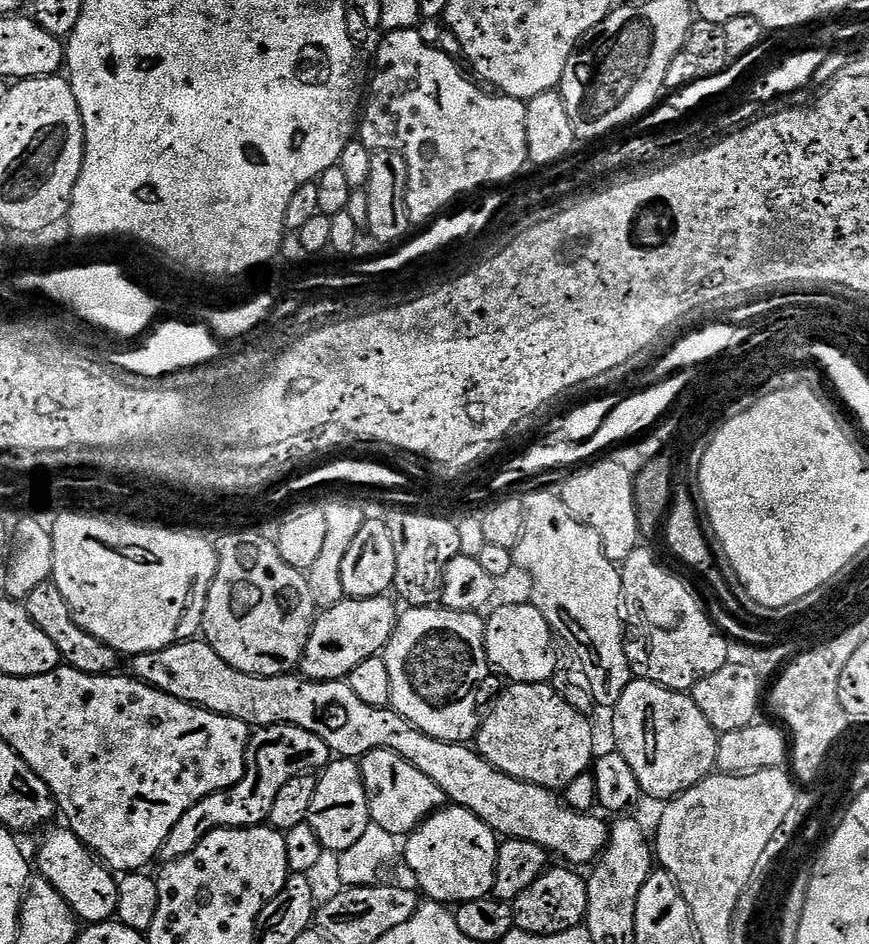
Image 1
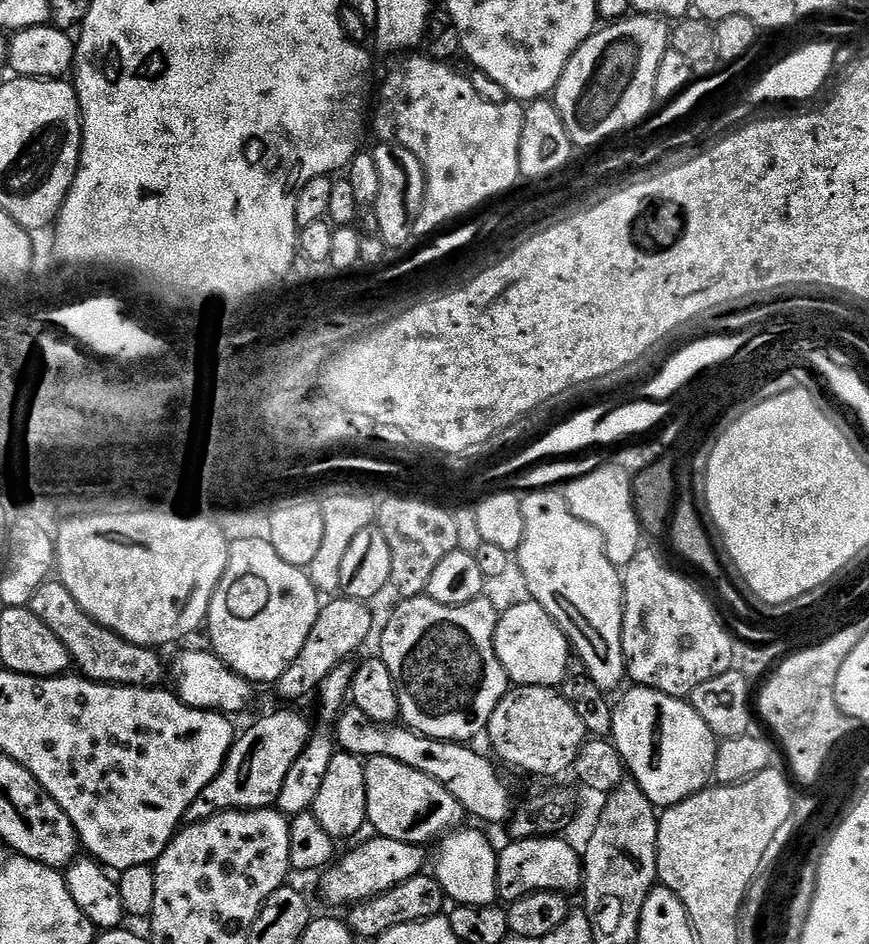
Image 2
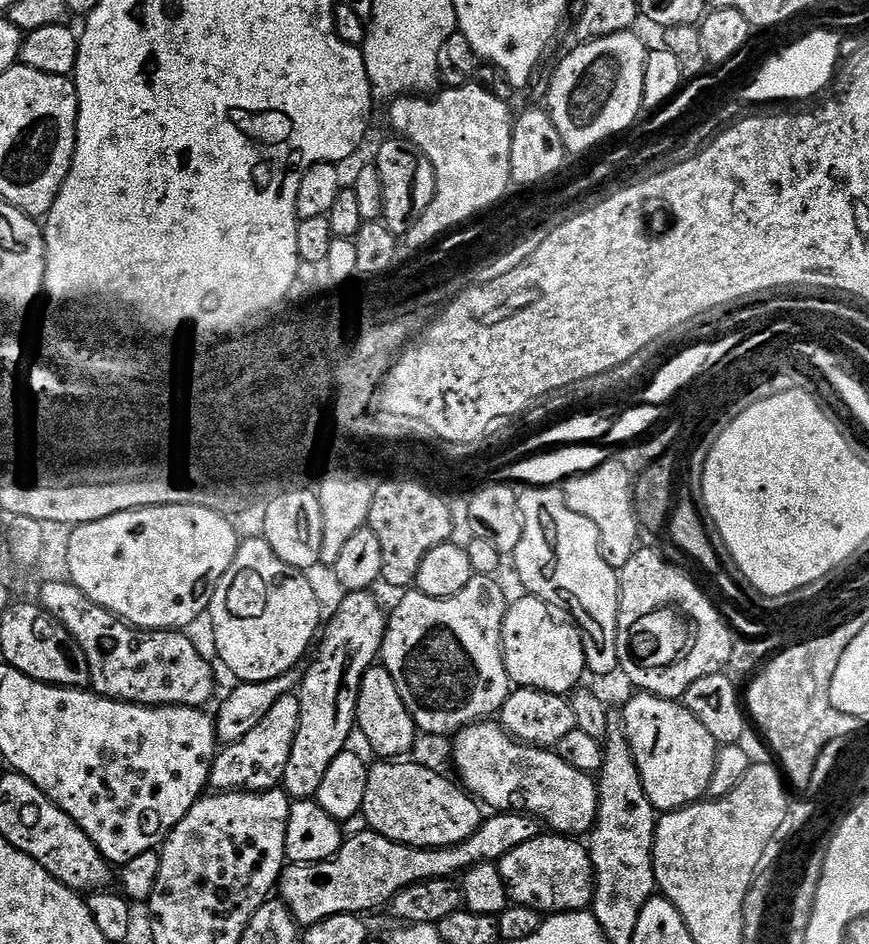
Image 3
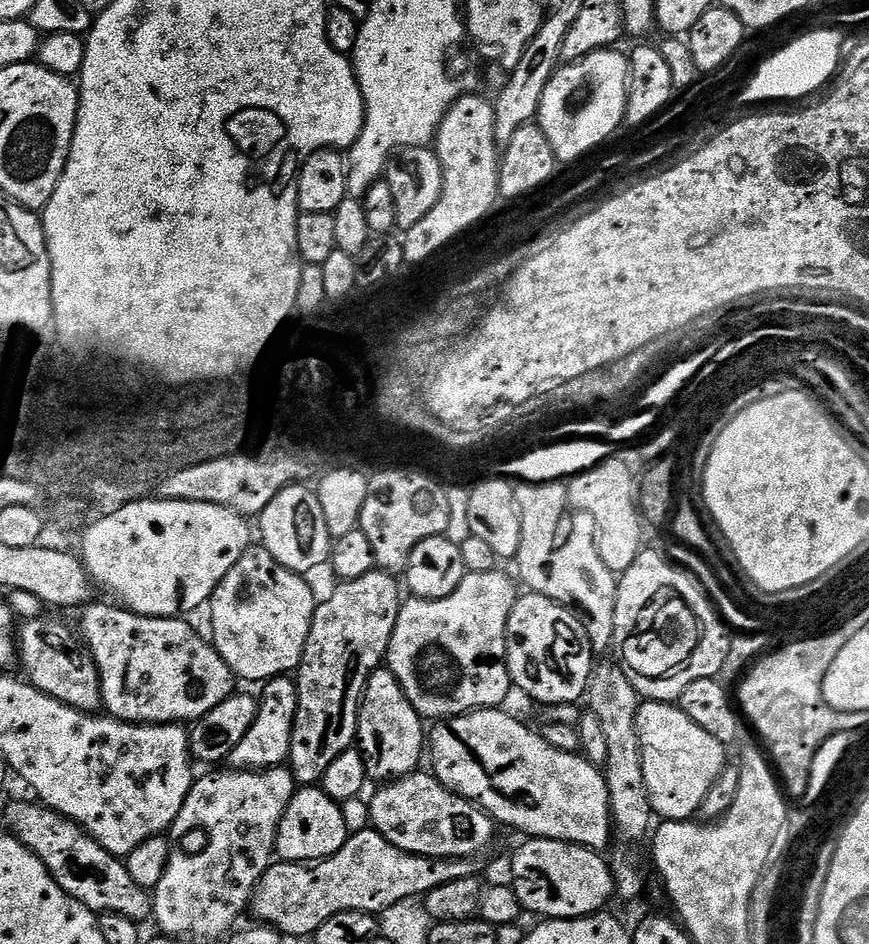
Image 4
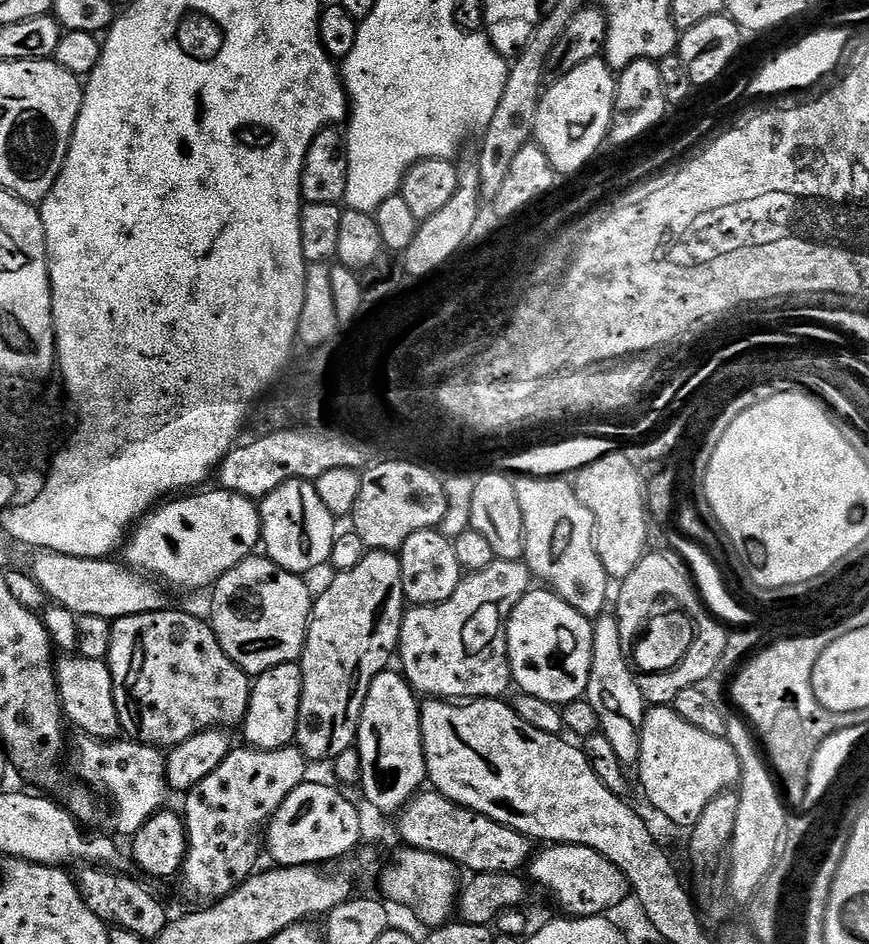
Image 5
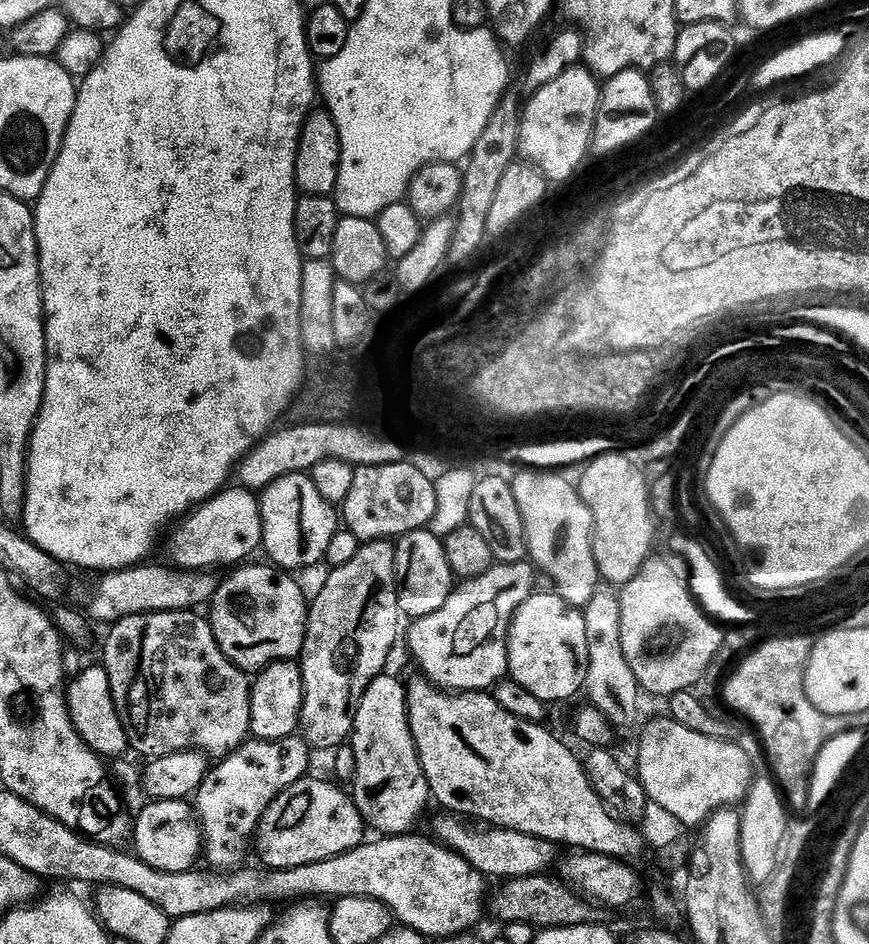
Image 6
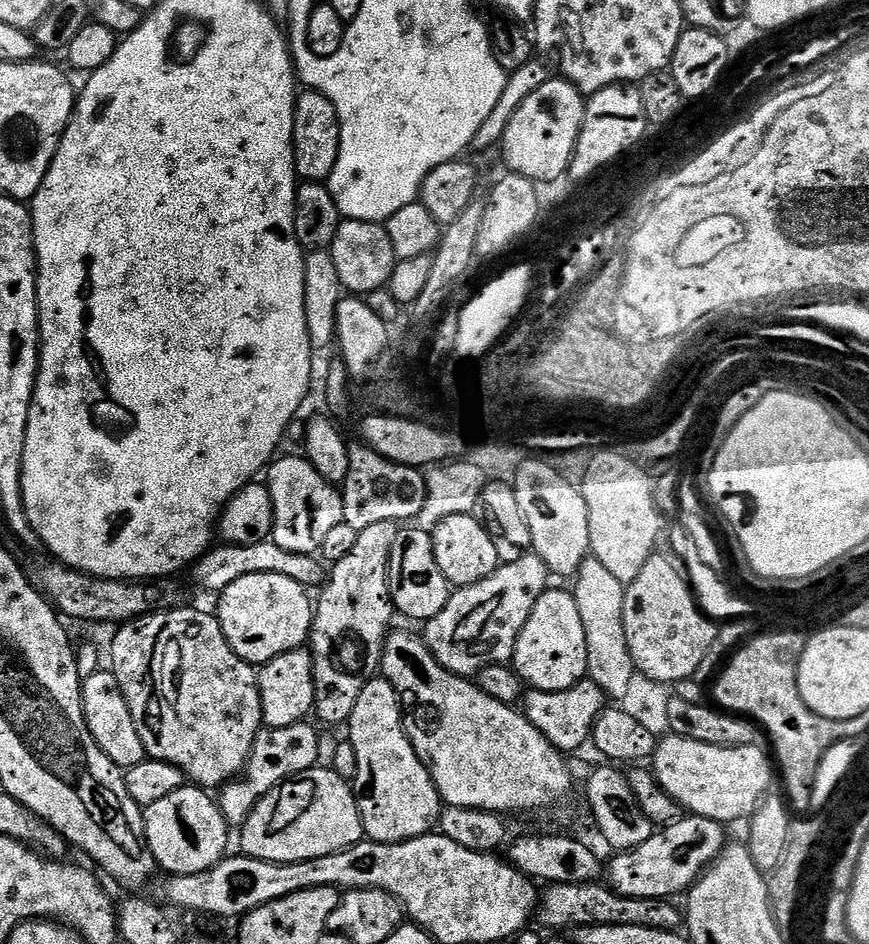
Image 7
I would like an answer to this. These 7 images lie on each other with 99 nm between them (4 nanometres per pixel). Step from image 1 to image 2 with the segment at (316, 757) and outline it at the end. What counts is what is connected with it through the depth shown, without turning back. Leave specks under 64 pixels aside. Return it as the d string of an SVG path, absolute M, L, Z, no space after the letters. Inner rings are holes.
M272 712L254 721L241 736L239 733L233 739L232 749L224 759L224 769L210 786L206 786L206 790L202 790L202 794L198 794L198 798L194 798L194 802L190 802L184 820L188 824L197 824L200 820L217 816L219 812L273 807L290 766L294 766L309 739L308 724L296 712Z

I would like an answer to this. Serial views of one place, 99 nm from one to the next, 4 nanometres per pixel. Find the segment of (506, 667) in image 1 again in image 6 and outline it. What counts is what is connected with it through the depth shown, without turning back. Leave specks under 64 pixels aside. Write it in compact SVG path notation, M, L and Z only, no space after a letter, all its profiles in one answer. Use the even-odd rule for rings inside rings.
M533 591L532 597L520 607L508 631L508 676L516 680L534 698L545 702L568 700L585 691L588 683L588 639L586 618L581 609L567 604L555 591Z

